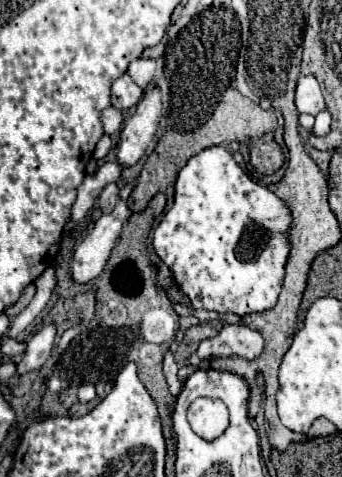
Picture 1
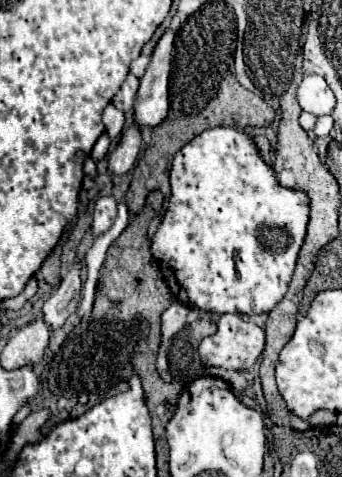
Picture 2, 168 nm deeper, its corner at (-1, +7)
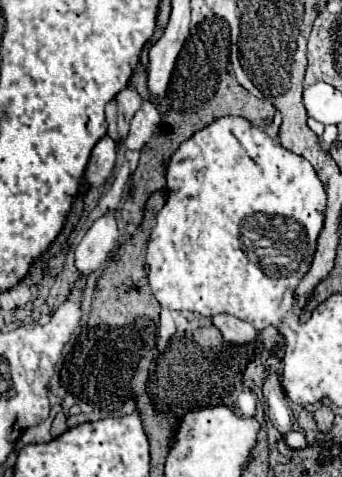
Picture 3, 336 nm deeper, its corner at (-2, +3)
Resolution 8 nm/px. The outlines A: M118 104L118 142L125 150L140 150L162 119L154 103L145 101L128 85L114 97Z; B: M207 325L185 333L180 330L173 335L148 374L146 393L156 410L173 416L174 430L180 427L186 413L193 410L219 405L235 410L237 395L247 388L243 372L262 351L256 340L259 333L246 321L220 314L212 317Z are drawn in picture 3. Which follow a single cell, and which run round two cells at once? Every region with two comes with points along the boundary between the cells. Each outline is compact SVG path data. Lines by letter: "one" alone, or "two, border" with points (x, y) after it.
A: two, border (144, 100), (130, 118), (128, 131), (119, 143)
B: two, border (210, 323), (230, 343), (244, 344), (255, 340)

